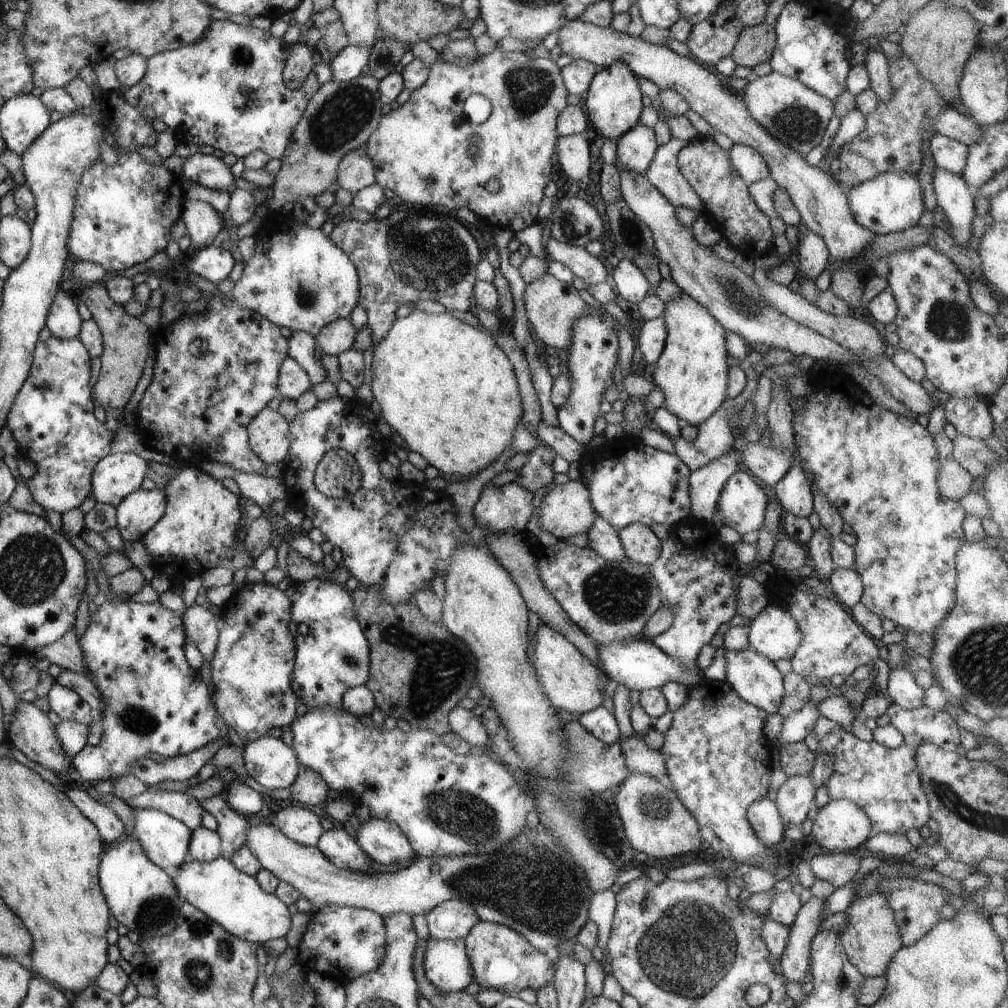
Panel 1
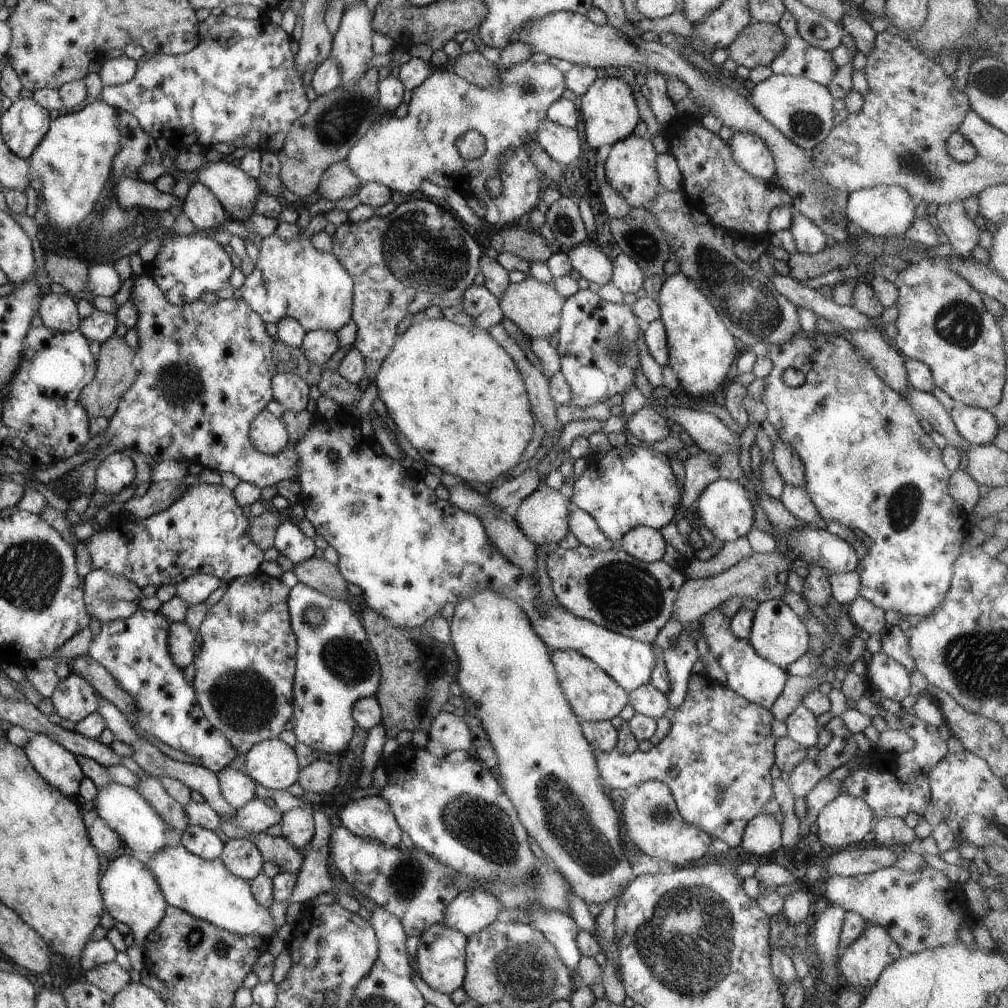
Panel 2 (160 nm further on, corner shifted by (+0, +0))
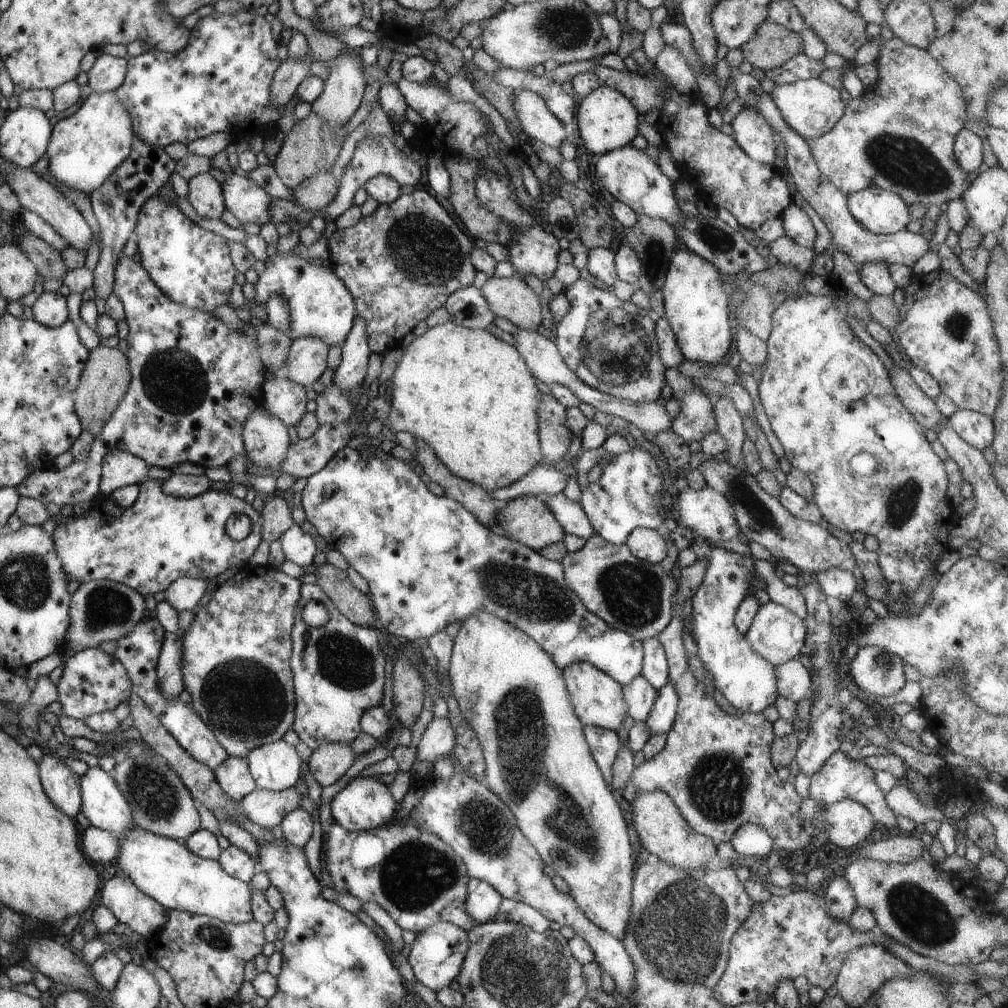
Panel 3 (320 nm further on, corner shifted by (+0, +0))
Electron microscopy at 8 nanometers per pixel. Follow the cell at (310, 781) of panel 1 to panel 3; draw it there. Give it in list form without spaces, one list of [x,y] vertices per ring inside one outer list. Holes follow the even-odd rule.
[[[330,743],[314,749],[307,763],[310,773],[323,788],[339,780],[356,757],[351,743]]]

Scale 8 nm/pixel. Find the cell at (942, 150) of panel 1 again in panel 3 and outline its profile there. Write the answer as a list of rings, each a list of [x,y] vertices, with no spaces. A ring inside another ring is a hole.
[[[964,126],[964,128],[956,135],[953,151],[958,164],[963,168],[965,173],[978,172],[978,168],[982,166],[982,144],[980,136]]]

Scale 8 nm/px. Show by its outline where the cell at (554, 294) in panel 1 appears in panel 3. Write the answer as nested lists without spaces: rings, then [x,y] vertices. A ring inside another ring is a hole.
[[[519,275],[487,278],[479,288],[495,316],[504,316],[518,329],[541,330],[542,304],[540,297]]]

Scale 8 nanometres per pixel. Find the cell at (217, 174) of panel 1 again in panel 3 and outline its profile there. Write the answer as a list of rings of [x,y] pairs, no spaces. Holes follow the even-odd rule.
[[[233,172],[230,178],[221,184],[225,207],[238,218],[242,225],[271,222],[271,204],[273,198],[253,180]]]

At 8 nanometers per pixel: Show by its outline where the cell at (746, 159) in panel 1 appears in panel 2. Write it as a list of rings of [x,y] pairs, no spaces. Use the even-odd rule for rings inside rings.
[[[734,131],[729,140],[734,160],[757,179],[774,180],[775,160],[770,147],[757,134]]]

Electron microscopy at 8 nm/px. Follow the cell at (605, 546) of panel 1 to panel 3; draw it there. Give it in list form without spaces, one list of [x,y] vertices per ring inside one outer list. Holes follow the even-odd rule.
[[[564,493],[546,496],[545,503],[566,535],[576,534],[587,540],[594,535],[591,522],[580,503],[568,499]]]

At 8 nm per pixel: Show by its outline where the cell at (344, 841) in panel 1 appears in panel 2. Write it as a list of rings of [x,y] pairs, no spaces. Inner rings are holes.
[[[340,825],[334,830],[329,851],[341,878],[360,895],[371,898],[378,907],[396,916],[407,937],[419,937],[429,926],[441,924],[446,909],[458,896],[455,871],[442,864],[421,846],[389,847],[374,839],[360,837]]]

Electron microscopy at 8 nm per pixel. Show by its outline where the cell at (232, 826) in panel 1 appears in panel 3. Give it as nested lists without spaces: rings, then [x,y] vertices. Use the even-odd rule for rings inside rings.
[[[296,785],[281,791],[257,788],[241,800],[240,806],[252,822],[272,828],[278,826],[289,812],[300,809],[301,800]]]

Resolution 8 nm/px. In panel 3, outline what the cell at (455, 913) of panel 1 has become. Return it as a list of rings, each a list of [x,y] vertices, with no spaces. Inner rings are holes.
[[[471,878],[467,884],[466,910],[476,924],[492,922],[503,896],[486,881]]]

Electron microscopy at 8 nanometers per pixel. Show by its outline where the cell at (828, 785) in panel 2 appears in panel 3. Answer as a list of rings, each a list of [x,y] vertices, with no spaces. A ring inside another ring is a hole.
[[[838,750],[826,760],[818,772],[811,776],[809,798],[816,800],[816,802],[823,806],[829,806],[840,799],[858,801],[873,814],[877,824],[881,824],[886,828],[894,828],[898,826],[896,815],[888,808],[882,788],[874,780],[875,771],[870,766],[856,761],[856,759],[850,759],[846,753]]]

